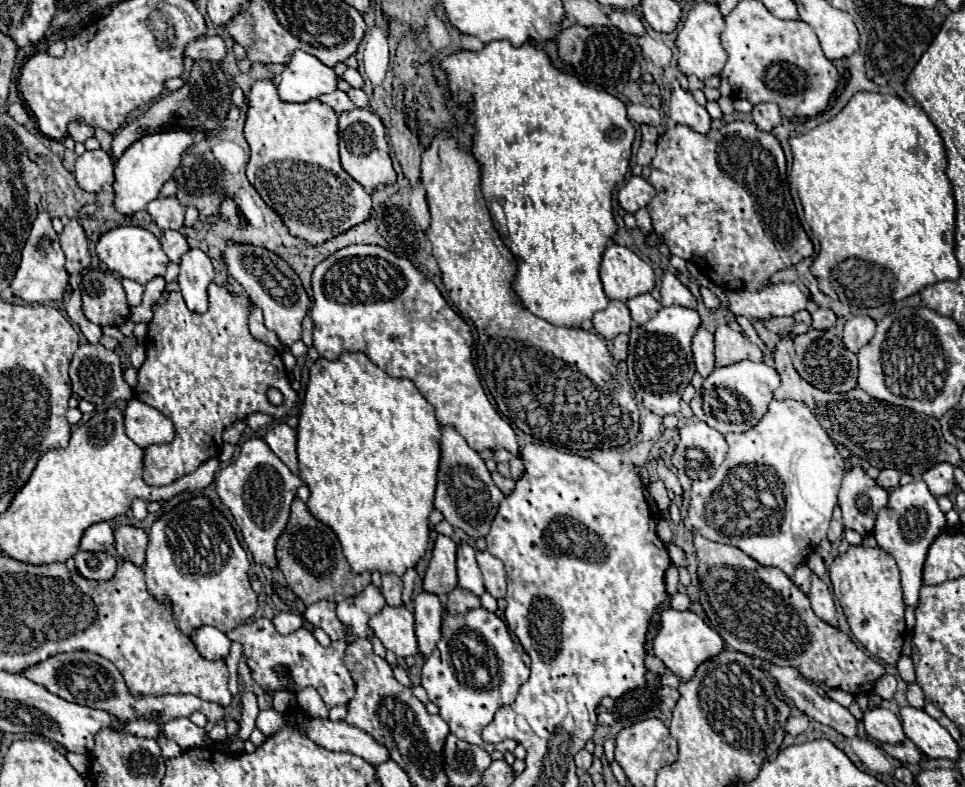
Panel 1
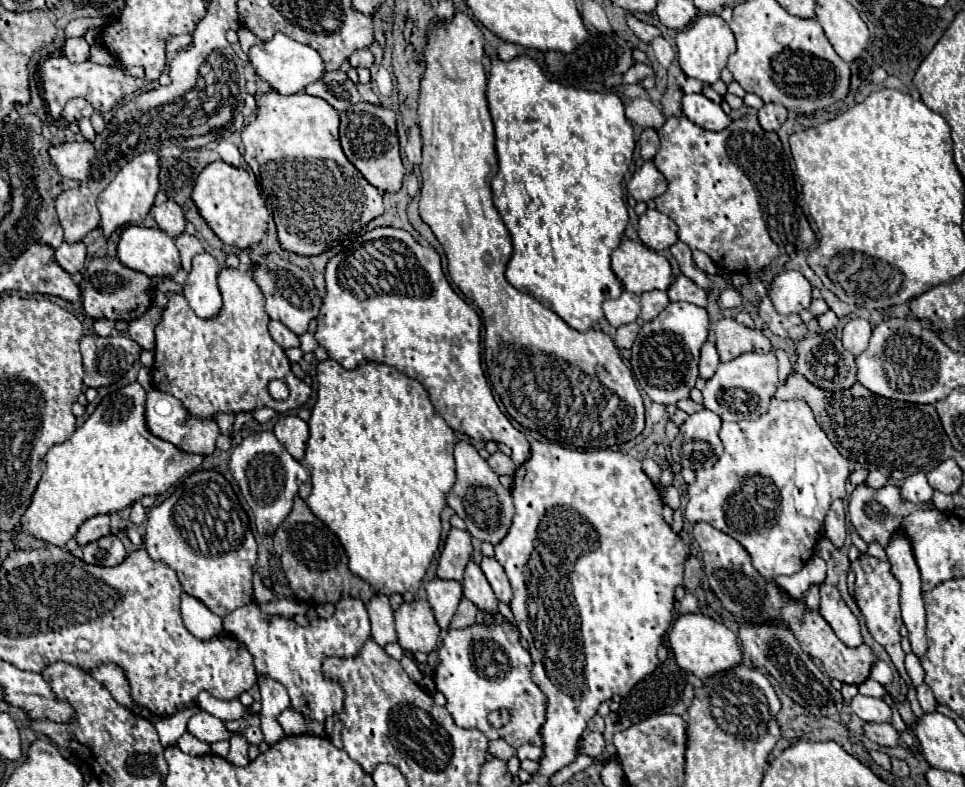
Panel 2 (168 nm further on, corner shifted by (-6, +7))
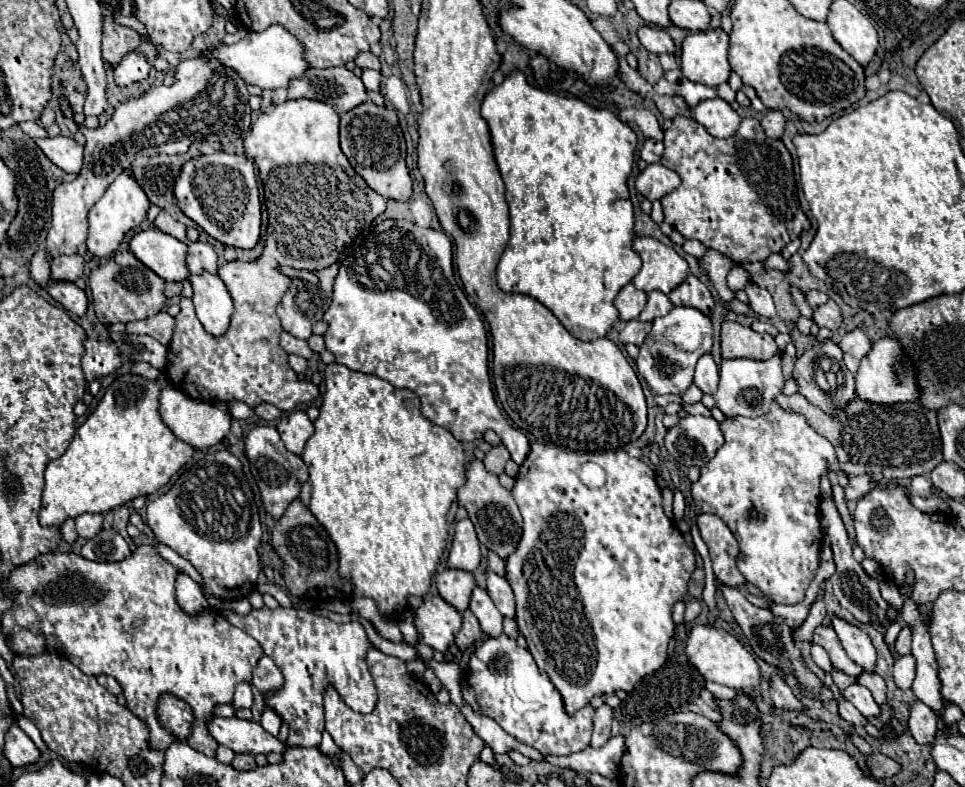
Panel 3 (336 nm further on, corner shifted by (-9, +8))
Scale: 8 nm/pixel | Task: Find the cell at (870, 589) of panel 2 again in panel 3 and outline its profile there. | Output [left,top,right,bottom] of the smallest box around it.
[908,702,938,744]

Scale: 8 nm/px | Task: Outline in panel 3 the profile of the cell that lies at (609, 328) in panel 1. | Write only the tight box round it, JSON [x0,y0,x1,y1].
[616,282,648,322]

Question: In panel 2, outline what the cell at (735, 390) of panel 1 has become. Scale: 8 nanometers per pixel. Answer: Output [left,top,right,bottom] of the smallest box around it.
[703,353,777,421]

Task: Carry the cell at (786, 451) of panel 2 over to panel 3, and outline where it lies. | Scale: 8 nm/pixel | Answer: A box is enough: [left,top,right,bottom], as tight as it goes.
[692,402,840,604]

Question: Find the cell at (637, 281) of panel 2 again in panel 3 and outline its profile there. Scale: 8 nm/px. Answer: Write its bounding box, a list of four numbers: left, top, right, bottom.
[632,238,688,294]

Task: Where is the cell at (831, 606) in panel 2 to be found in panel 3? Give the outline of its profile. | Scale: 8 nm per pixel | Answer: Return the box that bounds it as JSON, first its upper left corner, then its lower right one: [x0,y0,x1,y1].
[832,618,876,672]

